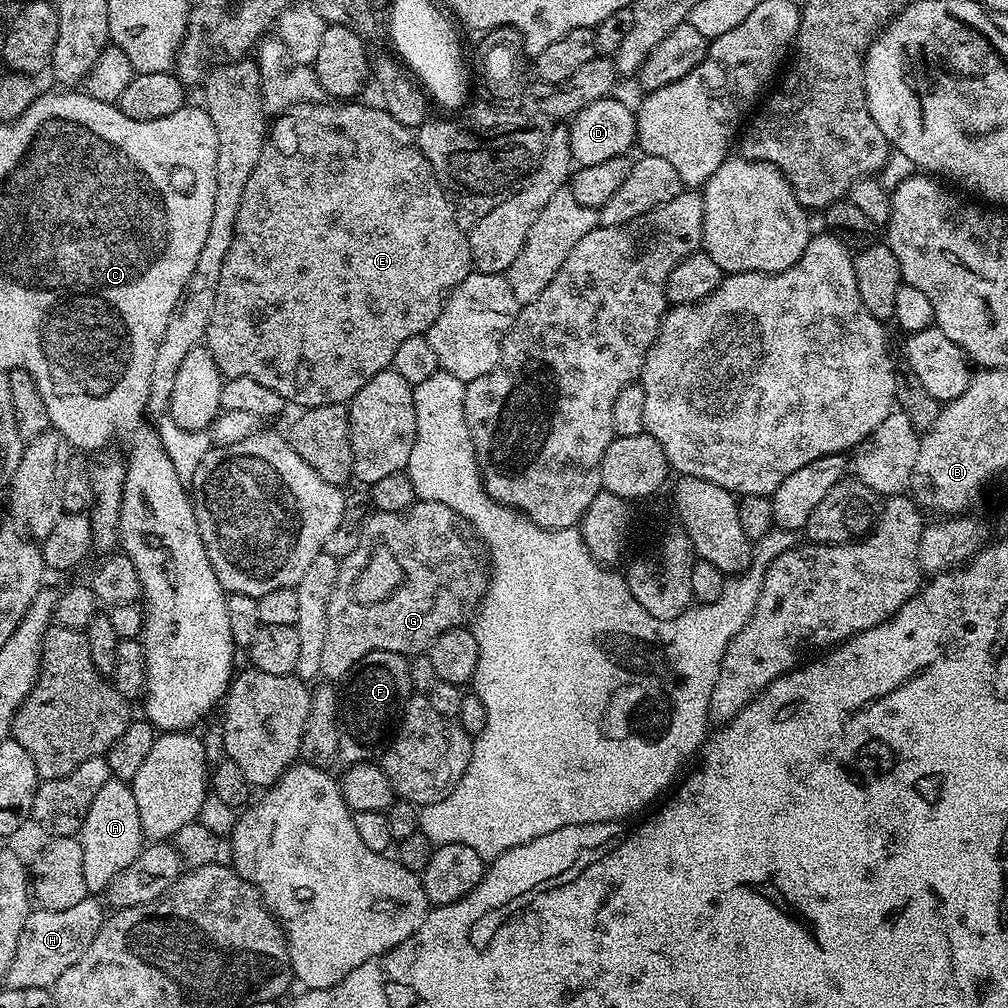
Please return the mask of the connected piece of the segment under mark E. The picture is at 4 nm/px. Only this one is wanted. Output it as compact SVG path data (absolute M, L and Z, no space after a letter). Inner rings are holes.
M360 102L295 104L292 108L279 113L273 119L276 120L273 124L271 121L270 127L266 132L264 149L258 158L258 166L254 166L254 174L250 174L250 182L246 182L246 190L242 190L242 206L238 210L238 218L234 226L234 242L230 246L230 254L226 254L226 262L222 262L222 274L218 278L218 294L214 298L214 314L210 314L206 347L210 354L213 355L214 362L217 363L221 375L224 378L254 378L254 382L262 382L262 386L270 386L270 390L275 390L277 394L282 394L285 402L289 405L297 404L297 409L300 410L317 408L327 404L347 405L354 398L354 394L358 394L358 390L362 390L362 386L366 386L366 382L370 382L370 378L374 378L374 374L392 367L394 353L398 350L398 346L402 346L402 342L406 342L406 338L423 336L427 333L428 327L435 322L438 314L443 310L444 301L447 300L448 295L474 271L472 259L470 258L470 242L465 229L463 227L460 229L460 224L456 221L457 205L450 199L444 185L440 183L440 179L434 174L430 162L422 154L422 150L418 145L416 145L413 129L395 120L383 107L371 108L368 104L356 103Z

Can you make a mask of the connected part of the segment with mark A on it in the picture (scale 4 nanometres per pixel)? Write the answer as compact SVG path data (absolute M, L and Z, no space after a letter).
M112 777L98 790L80 827L78 839L82 846L86 886L89 893L101 893L107 889L110 881L137 860L144 847L138 806L135 805L133 790L127 781Z

